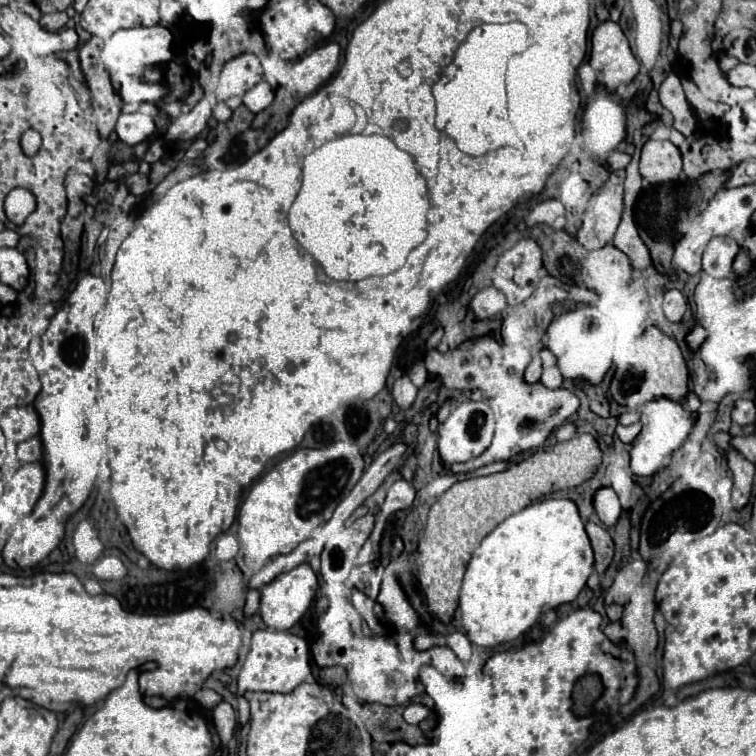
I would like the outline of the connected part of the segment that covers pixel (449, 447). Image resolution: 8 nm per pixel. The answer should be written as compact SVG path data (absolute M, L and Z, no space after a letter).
M485 400L481 402L463 402L463 404L457 404L449 418L443 422L443 426L439 428L439 456L441 456L441 462L451 466L455 462L467 462L471 458L477 458L481 456L489 444L491 444L491 438L493 438L493 428L495 428L495 420L493 420L493 412L489 408L489 404Z

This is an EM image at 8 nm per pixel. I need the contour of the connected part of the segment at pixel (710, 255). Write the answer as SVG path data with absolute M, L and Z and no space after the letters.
M729 236L713 238L703 254L703 272L713 278L731 278L733 260L739 254L739 244Z

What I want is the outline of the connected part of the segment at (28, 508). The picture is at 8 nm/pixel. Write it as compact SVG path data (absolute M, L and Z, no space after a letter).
M41 462L23 464L7 482L3 492L3 506L9 506L17 514L31 514L37 500L45 490L45 466Z

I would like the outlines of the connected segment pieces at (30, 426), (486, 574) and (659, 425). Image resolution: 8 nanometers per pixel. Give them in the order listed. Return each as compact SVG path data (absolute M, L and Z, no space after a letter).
M21 406L19 408L19 442L33 438L39 434L41 422L33 406Z
M547 498L529 504L521 512L503 520L489 536L483 538L479 548L473 552L473 558L463 578L461 598L459 598L461 624L469 640L483 648L493 648L515 640L537 622L539 614L547 610L555 610L561 604L571 604L585 588L585 582L593 572L593 566L595 566L595 558L593 558L591 540L585 532L585 524L573 500Z
M653 400L643 406L643 414L647 418L647 426L643 432L635 438L633 448L631 448L631 472L637 476L653 476L665 462L667 456L671 456L689 436L689 430L693 426L693 418L683 408L683 404L671 402L671 400Z

